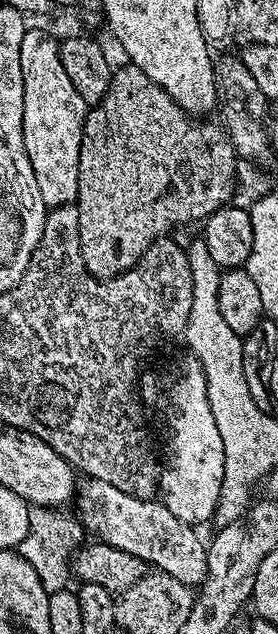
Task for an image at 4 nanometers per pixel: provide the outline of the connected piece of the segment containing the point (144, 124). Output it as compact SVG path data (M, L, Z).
M130 63L111 74L109 91L87 110L81 135L77 195L73 202L81 235L81 259L93 276L106 279L132 269L152 243L178 225L204 219L224 208L237 193L237 154L222 124L195 119Z

